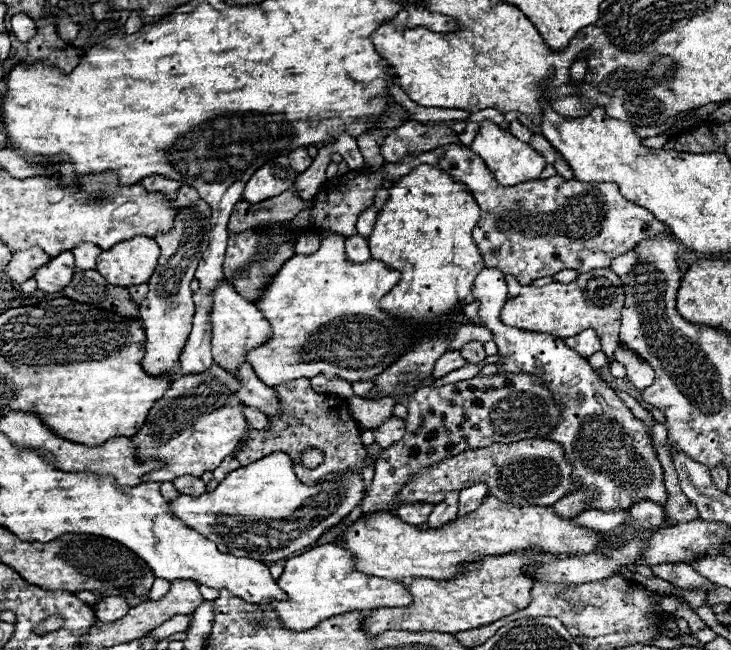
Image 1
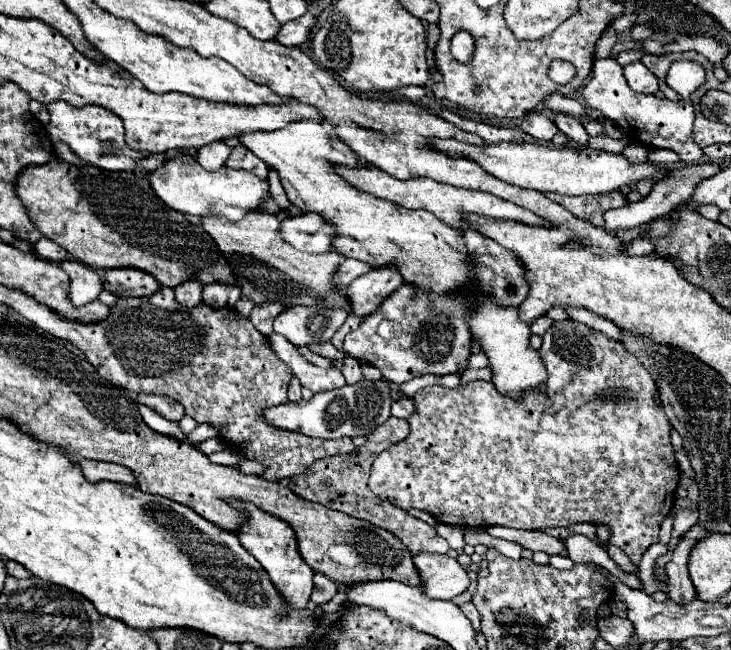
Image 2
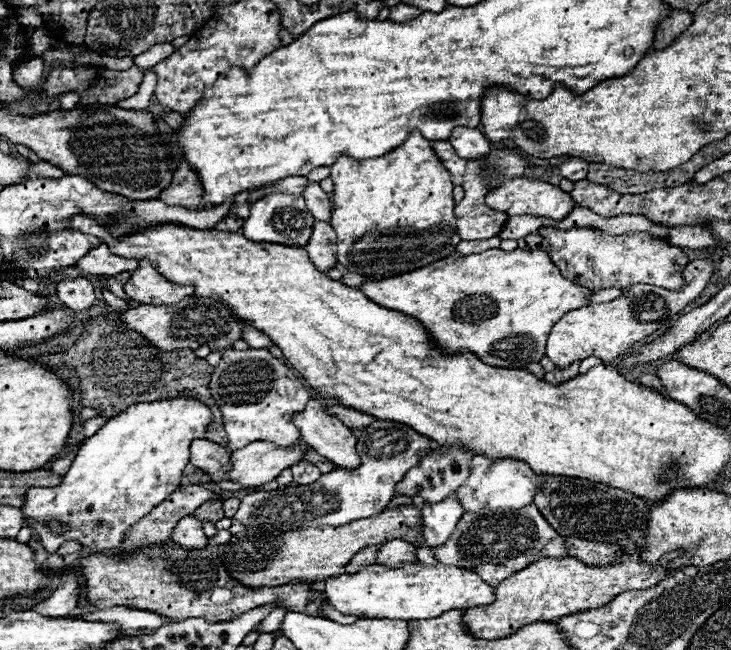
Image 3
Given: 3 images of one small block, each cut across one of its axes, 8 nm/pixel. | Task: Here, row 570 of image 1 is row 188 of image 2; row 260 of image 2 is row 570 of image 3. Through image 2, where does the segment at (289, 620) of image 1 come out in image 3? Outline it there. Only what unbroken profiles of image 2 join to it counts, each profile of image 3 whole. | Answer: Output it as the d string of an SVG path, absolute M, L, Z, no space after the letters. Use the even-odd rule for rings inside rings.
M372 564L358 574L340 574L324 582L328 602L344 614L366 614L390 620L428 620L448 610L466 610L496 600L494 588L478 574L448 564L406 564L404 568L388 568Z

